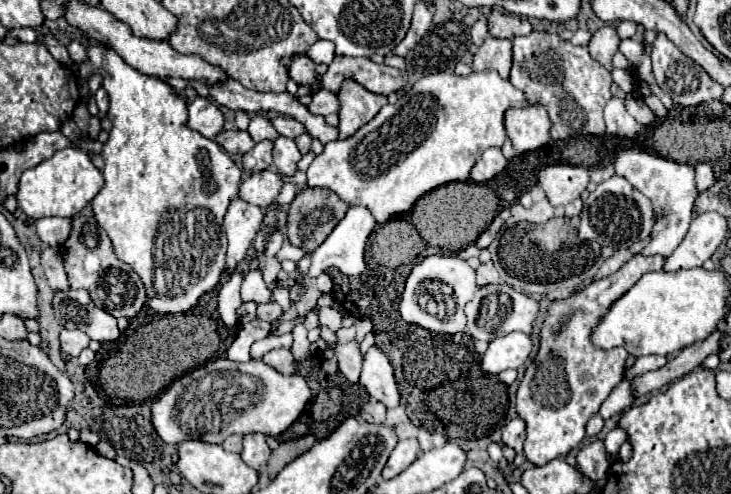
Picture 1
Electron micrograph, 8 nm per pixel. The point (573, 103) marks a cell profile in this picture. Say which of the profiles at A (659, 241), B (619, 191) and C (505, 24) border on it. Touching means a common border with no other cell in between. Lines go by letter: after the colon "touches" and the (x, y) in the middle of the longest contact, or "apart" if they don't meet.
A: touches (603, 116)
B: apart
C: touches (522, 34)

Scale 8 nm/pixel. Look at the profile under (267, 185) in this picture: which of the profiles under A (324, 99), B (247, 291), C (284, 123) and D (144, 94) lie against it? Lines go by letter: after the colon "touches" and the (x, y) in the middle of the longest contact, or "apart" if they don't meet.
A: apart
B: apart
C: apart
D: touches (239, 185)

